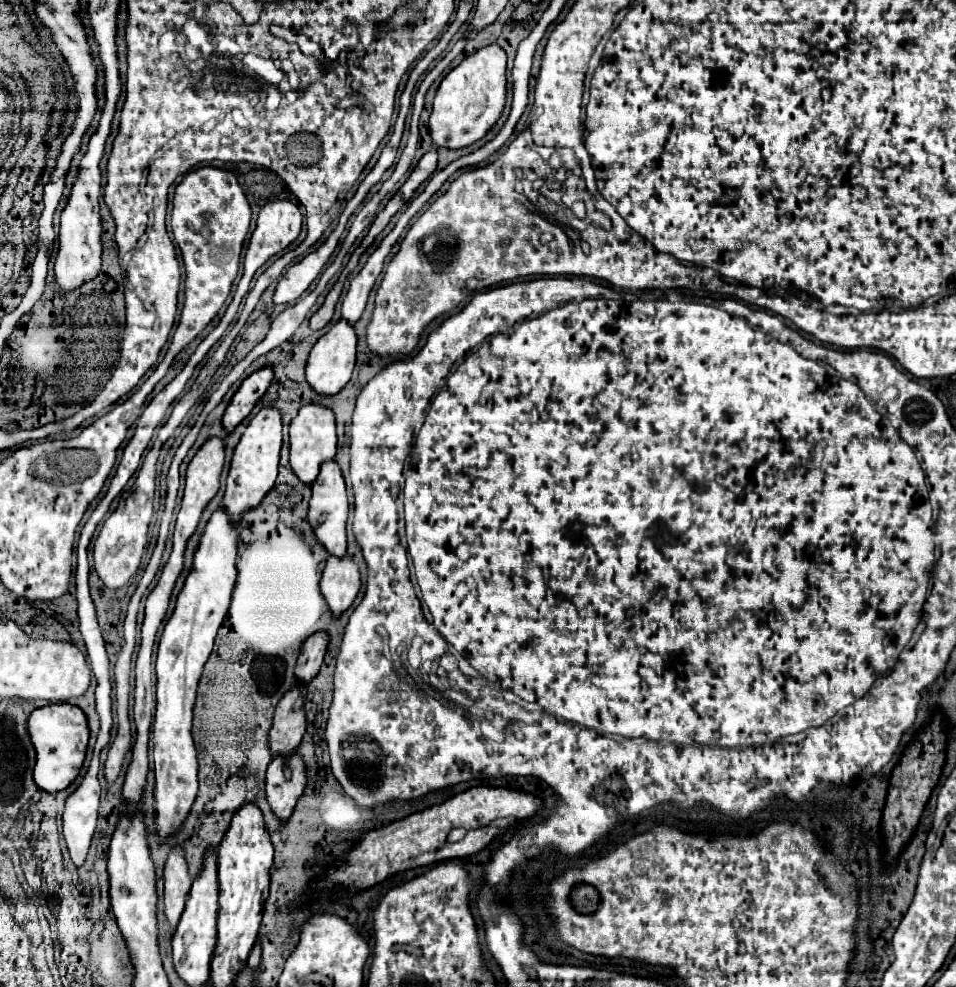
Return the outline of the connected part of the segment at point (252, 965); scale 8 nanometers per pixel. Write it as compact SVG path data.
M257 939L253 951L249 953L249 959L247 959L247 965L245 965L245 967L251 969L251 971L255 971L259 965L261 965L261 941Z

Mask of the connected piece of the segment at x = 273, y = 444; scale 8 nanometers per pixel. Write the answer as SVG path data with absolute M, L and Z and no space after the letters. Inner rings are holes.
M263 407L247 425L245 433L241 435L241 441L235 447L229 477L227 477L227 489L223 507L229 511L231 519L235 523L241 521L241 515L261 503L261 499L269 493L269 489L275 485L277 479L277 467L279 467L279 451L281 451L281 413L275 407Z

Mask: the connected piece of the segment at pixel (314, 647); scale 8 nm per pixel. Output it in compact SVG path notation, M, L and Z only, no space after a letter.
M317 631L313 633L313 637L305 639L295 667L295 677L299 683L309 683L317 675L323 663L327 645L329 645L329 635L325 631Z

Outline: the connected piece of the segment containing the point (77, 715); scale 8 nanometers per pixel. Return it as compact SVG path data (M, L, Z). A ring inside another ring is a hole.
M53 703L35 709L27 719L27 727L29 737L33 739L33 747L37 751L37 763L33 771L37 787L41 787L47 793L57 793L65 789L77 777L89 743L89 727L83 711L69 703Z

